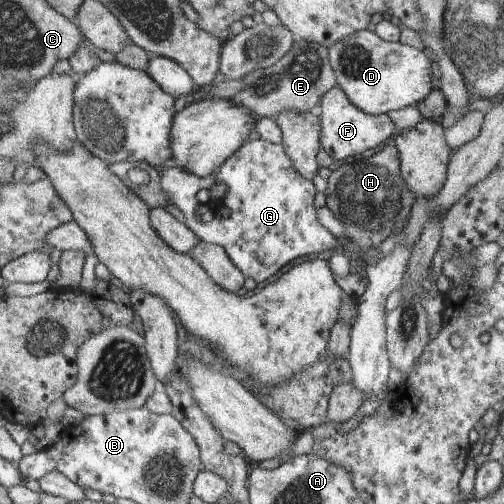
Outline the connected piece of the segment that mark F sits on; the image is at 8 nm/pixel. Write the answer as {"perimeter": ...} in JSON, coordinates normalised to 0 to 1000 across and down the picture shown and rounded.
{"perimeter":[[[671,169],[641,190],[629,218],[637,242],[637,282],[645,302],[665,317],[685,317],[692,310],[736,298],[782,262],[782,242],[766,226],[736,228],[704,210]]]}

